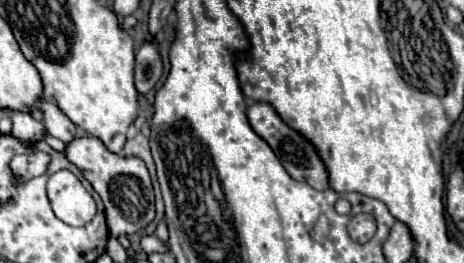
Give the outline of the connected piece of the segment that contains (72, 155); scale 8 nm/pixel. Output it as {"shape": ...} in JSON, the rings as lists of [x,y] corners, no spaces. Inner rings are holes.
{"shape":[[[77,137],[65,149],[67,159],[81,169],[105,205],[105,217],[111,237],[141,233],[155,219],[155,197],[149,171],[139,157],[111,153],[97,137]]]}

